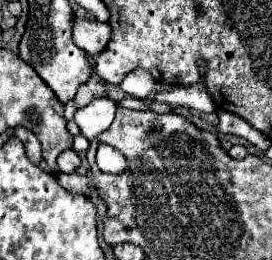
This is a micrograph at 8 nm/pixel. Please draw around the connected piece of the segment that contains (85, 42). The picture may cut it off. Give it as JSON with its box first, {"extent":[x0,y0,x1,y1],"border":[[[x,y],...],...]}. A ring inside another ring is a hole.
{"extent":[73,19,111,57],"border":[[[75,19],[75,23],[73,23],[73,41],[87,55],[95,57],[95,55],[103,53],[107,43],[111,41],[111,27],[109,27],[109,23]]]}

